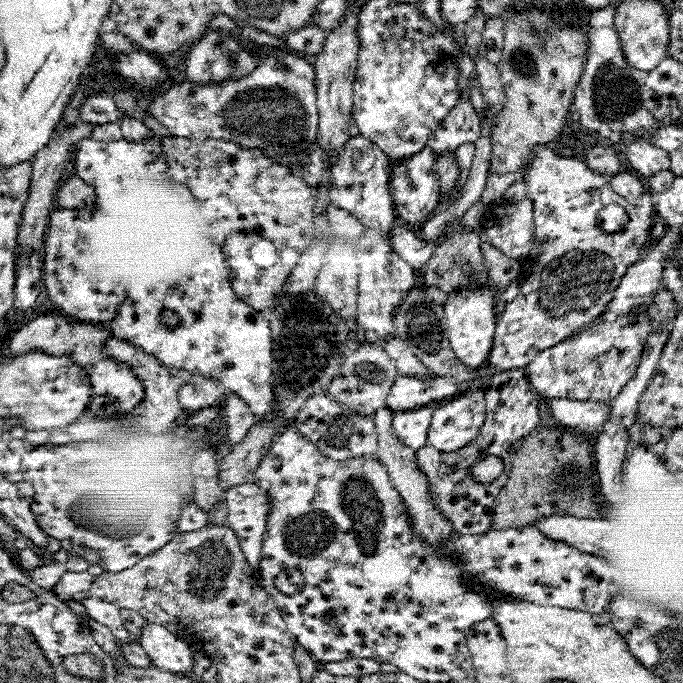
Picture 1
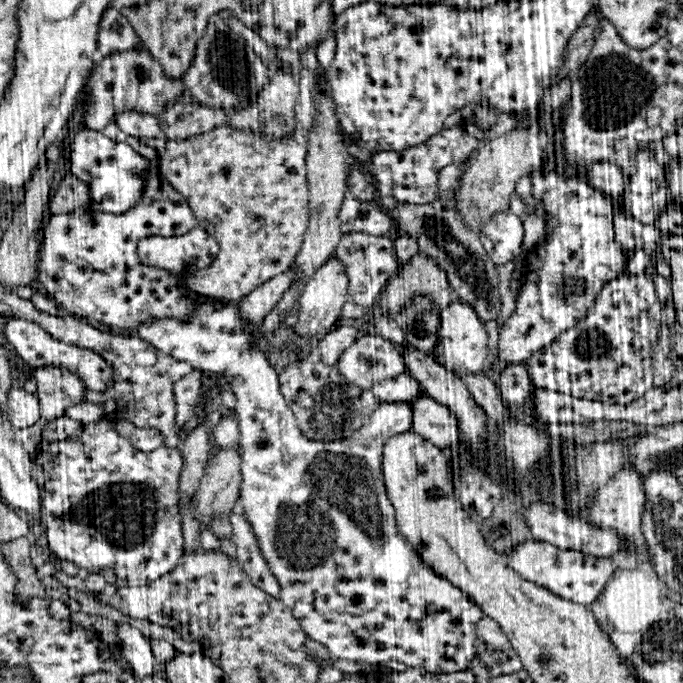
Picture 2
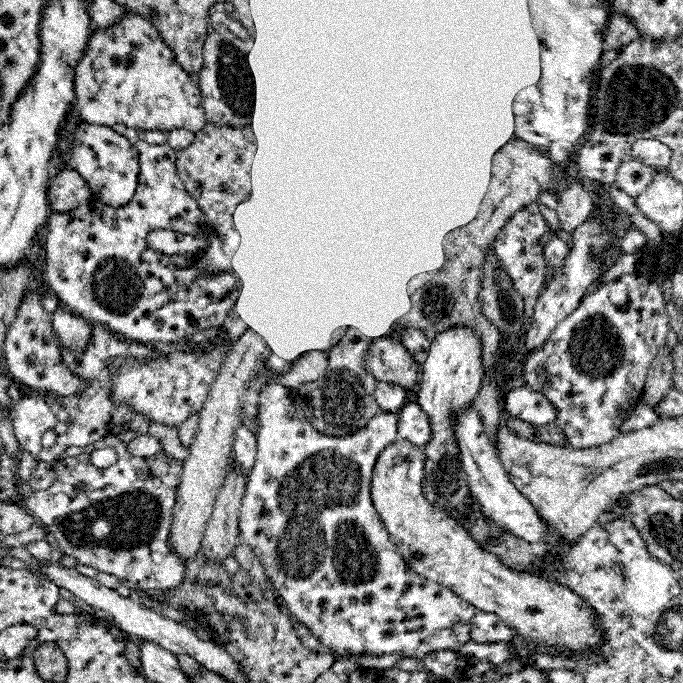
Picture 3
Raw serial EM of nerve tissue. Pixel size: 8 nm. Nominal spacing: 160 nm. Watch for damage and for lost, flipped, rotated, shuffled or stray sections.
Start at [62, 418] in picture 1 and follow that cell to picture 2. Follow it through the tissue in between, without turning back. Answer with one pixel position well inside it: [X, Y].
[58, 388]

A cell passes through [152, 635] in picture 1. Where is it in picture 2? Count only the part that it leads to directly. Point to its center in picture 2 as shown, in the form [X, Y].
[195, 676]

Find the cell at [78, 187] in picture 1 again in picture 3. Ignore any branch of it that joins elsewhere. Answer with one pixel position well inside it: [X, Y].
[68, 190]

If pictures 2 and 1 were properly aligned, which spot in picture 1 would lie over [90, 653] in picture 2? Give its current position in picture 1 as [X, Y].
[76, 632]

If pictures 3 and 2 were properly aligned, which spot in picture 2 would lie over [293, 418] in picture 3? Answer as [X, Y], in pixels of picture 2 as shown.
[285, 423]

